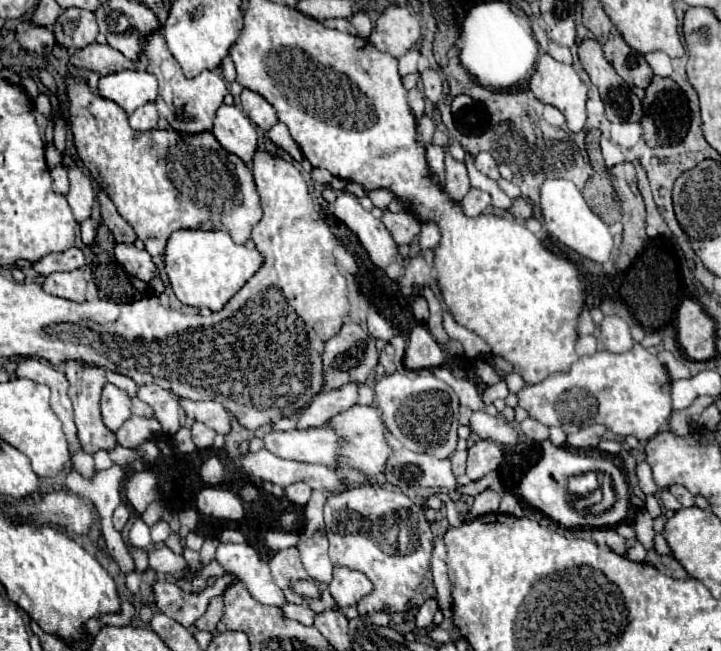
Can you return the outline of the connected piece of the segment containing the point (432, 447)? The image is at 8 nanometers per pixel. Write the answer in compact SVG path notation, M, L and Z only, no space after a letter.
M420 371L416 379L410 379L402 373L392 373L376 381L374 391L376 405L382 411L388 431L408 449L416 453L428 453L438 459L450 457L454 453L458 441L458 397L450 385L440 381L430 371Z

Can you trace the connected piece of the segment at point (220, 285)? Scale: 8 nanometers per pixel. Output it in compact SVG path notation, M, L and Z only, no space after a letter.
M178 229L170 235L164 251L164 269L170 279L174 295L192 307L208 307L220 311L230 297L258 271L262 255L256 249L248 249L232 241L224 231L202 231L202 229Z

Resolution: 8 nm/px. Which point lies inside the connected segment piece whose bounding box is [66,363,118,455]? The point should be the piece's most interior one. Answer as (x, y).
(86, 383)

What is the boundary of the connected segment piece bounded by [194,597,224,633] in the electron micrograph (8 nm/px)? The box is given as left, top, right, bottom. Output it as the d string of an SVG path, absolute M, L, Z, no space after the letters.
M222 597L212 599L208 611L194 623L196 629L206 631L206 633L216 633L216 625L218 625L218 621L220 621L220 617L222 617L222 609L224 609L224 607L222 607Z

